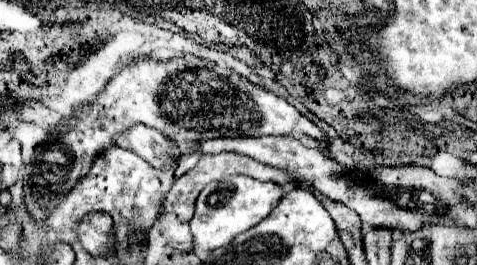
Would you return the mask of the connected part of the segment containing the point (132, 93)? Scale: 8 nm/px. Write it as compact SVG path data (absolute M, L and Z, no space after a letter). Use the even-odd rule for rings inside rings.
M139 58L131 66L125 66L123 70L119 70L107 82L103 94L93 104L85 106L83 116L71 116L65 124L69 126L69 132L61 136L61 138L65 138L65 144L61 144L61 142L49 144L47 148L43 148L37 154L37 160L23 166L23 194L25 194L23 202L35 222L41 222L53 208L57 208L59 198L63 194L67 194L71 190L71 186L75 186L75 182L79 182L89 172L93 160L105 148L113 146L115 138L119 134L123 134L127 128L131 128L135 124L145 124L149 128L155 128L177 144L177 148L181 152L181 168L179 168L181 172L187 172L197 164L201 154L199 154L199 148L195 148L195 146L199 146L201 140L211 140L211 138L307 136L319 144L327 144L325 132L321 128L317 128L309 118L305 118L285 98L277 96L275 92L257 88L255 84L241 78L239 74L235 74L227 68L219 68L217 64L207 64L201 58L193 58L193 60L177 58L177 60L165 62L165 64L159 64L149 58Z

